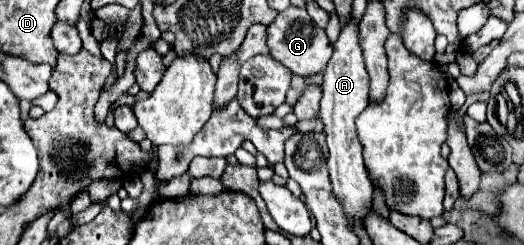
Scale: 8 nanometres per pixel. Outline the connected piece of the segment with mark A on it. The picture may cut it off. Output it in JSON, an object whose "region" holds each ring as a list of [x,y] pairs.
{"region":[[[348,20],[346,28],[342,28],[340,38],[334,44],[334,54],[324,70],[324,84],[322,84],[322,102],[320,112],[324,120],[324,134],[328,142],[328,168],[334,186],[334,194],[342,200],[350,226],[354,226],[354,218],[362,222],[366,210],[372,202],[372,184],[368,180],[364,160],[362,160],[362,146],[356,136],[354,120],[368,104],[368,74],[362,60],[362,50],[358,46],[358,28],[352,20]]]}

